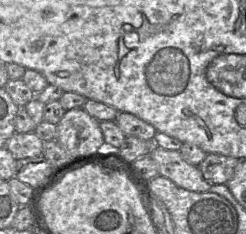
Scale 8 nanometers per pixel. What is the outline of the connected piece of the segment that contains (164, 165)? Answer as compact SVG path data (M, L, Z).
M152 144L149 156L156 162L159 175L193 192L208 192L212 185L203 178L199 166L186 162L179 151Z

